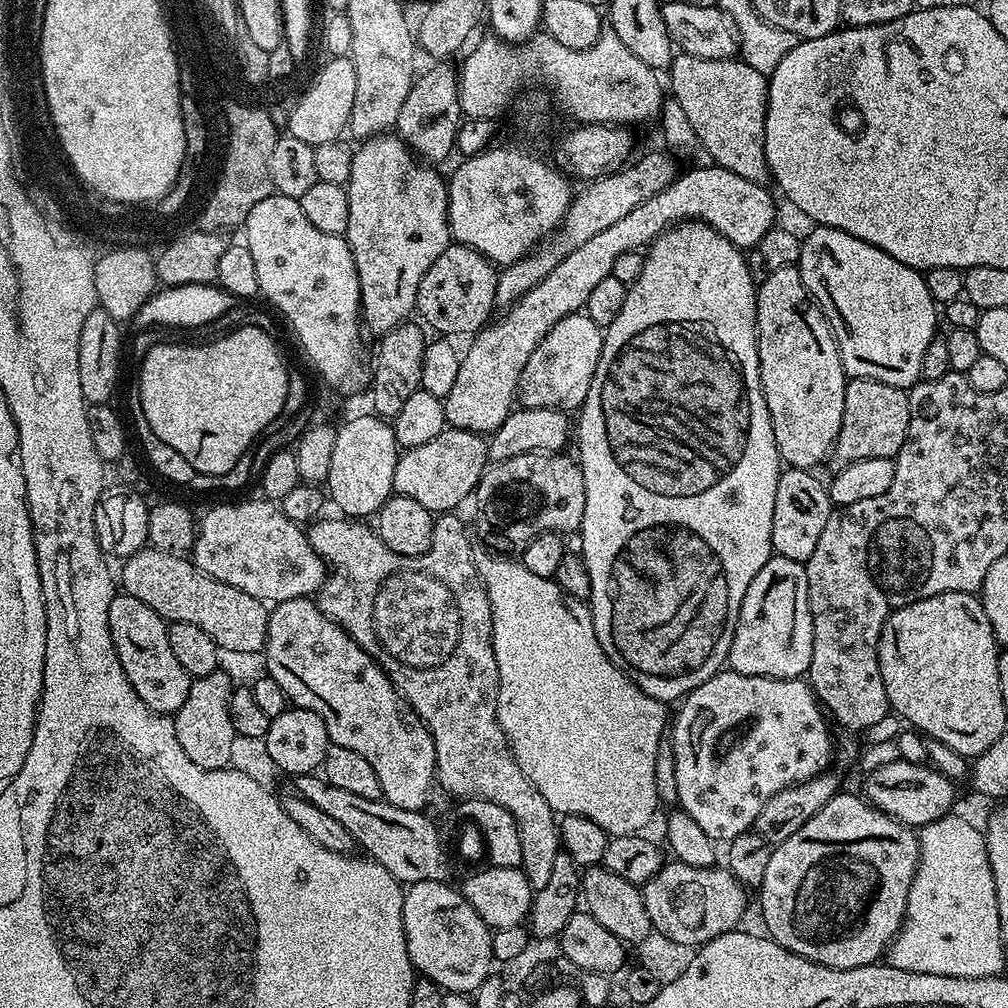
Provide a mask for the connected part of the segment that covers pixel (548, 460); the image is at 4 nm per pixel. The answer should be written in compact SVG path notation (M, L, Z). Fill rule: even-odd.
M527 452L493 463L480 479L475 500L474 532L481 545L497 554L520 554L538 534L579 529L586 510L586 482L579 463L568 454Z

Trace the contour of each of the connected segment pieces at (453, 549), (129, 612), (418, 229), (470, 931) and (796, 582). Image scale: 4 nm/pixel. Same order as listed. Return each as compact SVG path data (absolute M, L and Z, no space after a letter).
M456 514L437 515L429 549L417 556L407 556L386 546L376 530L364 525L367 523L336 516L329 520L317 519L307 529L310 546L314 546L330 569L318 593L322 614L344 628L346 634L350 634L350 638L354 638L354 642L358 642L358 646L378 662L393 686L427 726L436 751L439 787L441 784L455 798L493 800L498 806L510 810L518 826L518 839L522 841L520 867L533 890L546 886L554 858L562 851L560 829L550 802L546 802L546 798L538 794L538 786L522 774L522 766L518 766L512 757L508 739L496 720L500 675L492 645L490 600L474 566L474 545L469 525L467 528Z
M117 594L110 602L108 621L118 662L122 662L122 670L130 686L134 686L138 698L142 698L150 710L175 714L182 702L186 702L186 694L190 694L193 677L182 670L178 658L174 658L174 650L170 650L166 621L150 610L146 602L138 602L138 598L127 594Z
M381 134L379 136L369 136L363 141L361 148L357 147L354 151L354 167L350 170L350 178L347 182L348 201L350 202L350 226L346 233L346 239L352 257L354 258L354 266L358 270L358 282L360 283L360 314L362 324L365 329L368 328L375 334L383 334L390 331L391 328L397 328L399 324L405 323L409 319L408 315L416 312L416 295L418 294L418 286L422 282L422 278L426 274L426 270L430 270L430 266L434 262L434 258L438 258L438 254L442 254L442 250L446 250L450 243L450 233L448 231L448 185L445 177L439 176L435 172L435 167L425 166L414 155L411 148L395 134Z
M427 880L426 882L418 882L409 885L405 889L403 898L403 928L404 933L406 934L407 952L408 956L411 959L413 969L419 975L422 975L425 979L434 981L434 983L440 987L441 991L444 991L445 993L453 995L467 995L475 993L476 988L482 984L486 977L491 975L493 969L491 966L494 966L494 959L492 954L493 933L491 928L488 927L488 924L483 922L482 918L479 918L478 912L474 910L472 905L470 905L470 902L467 902L467 900L464 898L463 893L457 887L454 889L450 885L451 883L441 880Z
M774 554L766 566L754 574L754 582L746 586L746 598L742 598L742 610L738 610L738 622L730 642L727 667L738 674L794 680L807 673L810 654L814 654L814 630L804 564Z

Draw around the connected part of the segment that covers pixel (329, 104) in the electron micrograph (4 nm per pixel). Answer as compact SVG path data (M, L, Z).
M334 56L325 59L320 73L312 80L312 85L295 101L293 113L286 129L287 135L310 145L341 139L348 127L348 119L354 110L354 86L356 75L348 56Z

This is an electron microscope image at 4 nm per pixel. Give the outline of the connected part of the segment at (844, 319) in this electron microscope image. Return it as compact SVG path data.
M823 226L811 230L813 232L808 237L805 235L801 239L798 267L809 296L819 304L832 328L845 373L852 378L886 382L895 388L911 388L921 379L922 354L938 334L938 305L934 298L930 298L923 275L898 262L898 258L890 258L886 250L878 250L878 246L862 242L862 238L854 238L854 234L846 234L846 230Z

